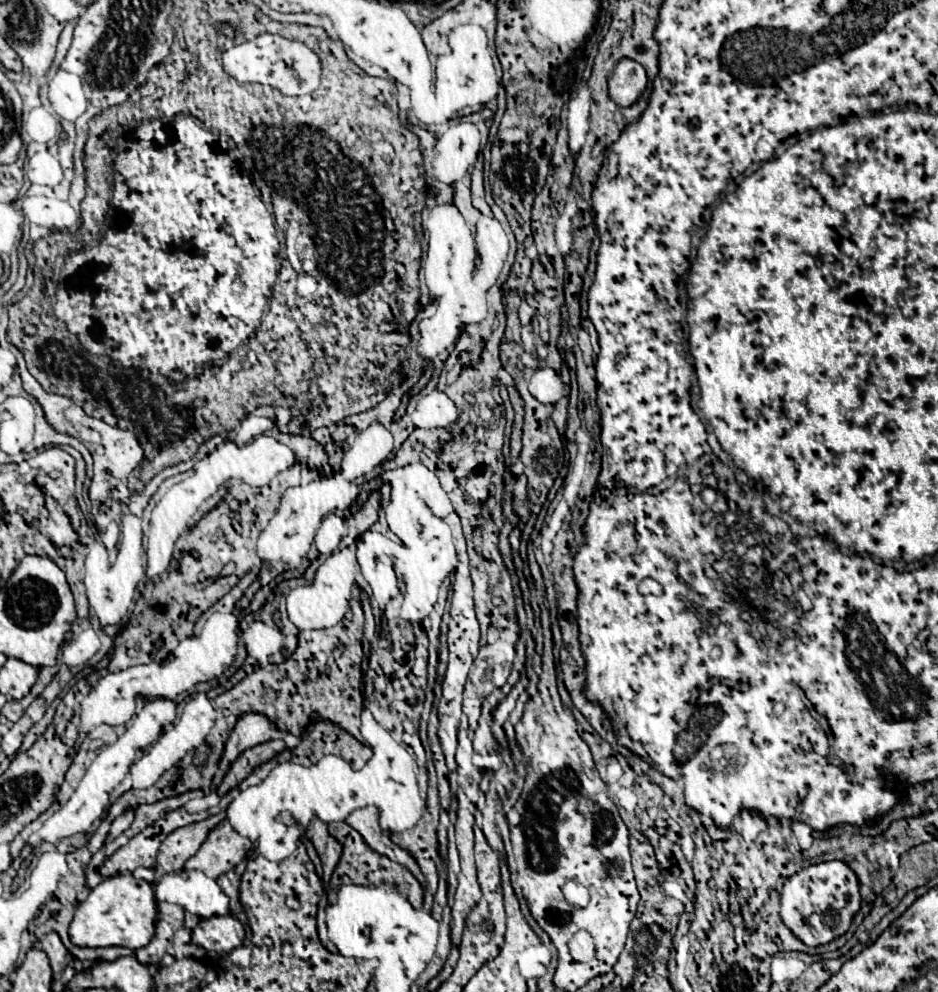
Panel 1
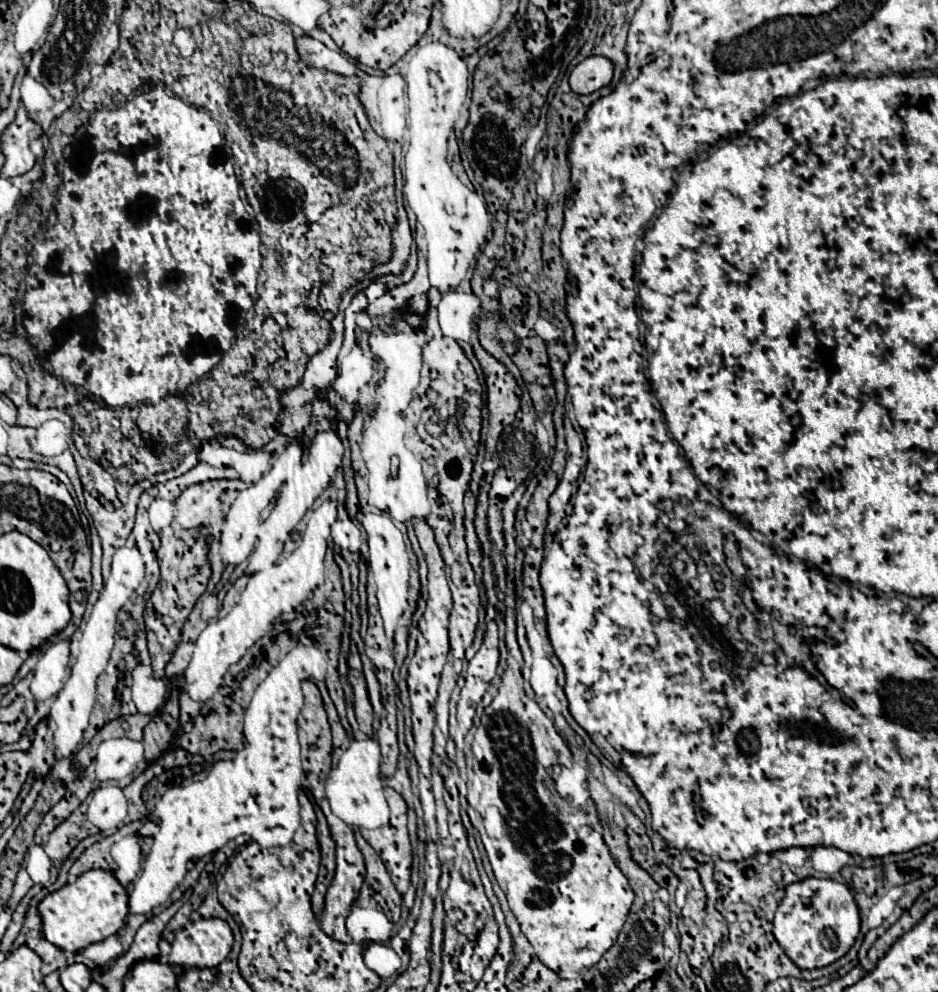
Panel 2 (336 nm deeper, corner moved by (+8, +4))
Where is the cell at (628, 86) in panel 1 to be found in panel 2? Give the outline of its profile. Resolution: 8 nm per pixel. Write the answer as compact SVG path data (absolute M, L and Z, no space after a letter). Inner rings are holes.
M589 56L577 64L569 76L571 90L575 94L591 94L603 86L609 86L613 80L615 64L605 56Z

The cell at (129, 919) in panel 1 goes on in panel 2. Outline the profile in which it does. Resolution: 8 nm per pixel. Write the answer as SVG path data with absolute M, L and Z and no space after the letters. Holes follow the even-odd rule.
M89 870L81 874L73 884L67 884L43 898L39 912L43 920L45 940L59 946L61 950L77 952L93 942L101 942L111 934L117 934L129 914L129 896L127 890L117 882L113 872Z

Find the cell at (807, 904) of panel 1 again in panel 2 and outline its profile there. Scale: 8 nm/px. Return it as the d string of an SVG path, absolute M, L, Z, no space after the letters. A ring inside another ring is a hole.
M805 878L801 882L793 882L785 888L785 898L781 900L775 920L773 920L773 934L779 942L779 946L785 950L785 954L799 966L799 968L821 968L835 960L839 960L847 950L853 946L857 934L859 934L859 910L853 900L853 894L849 888L841 882L835 882L831 878Z

